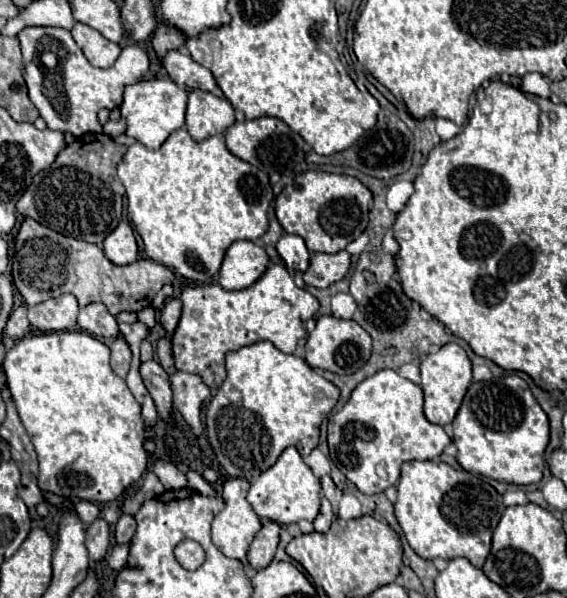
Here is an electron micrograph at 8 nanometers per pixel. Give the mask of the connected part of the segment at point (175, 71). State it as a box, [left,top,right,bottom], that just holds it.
[163,49,217,91]

